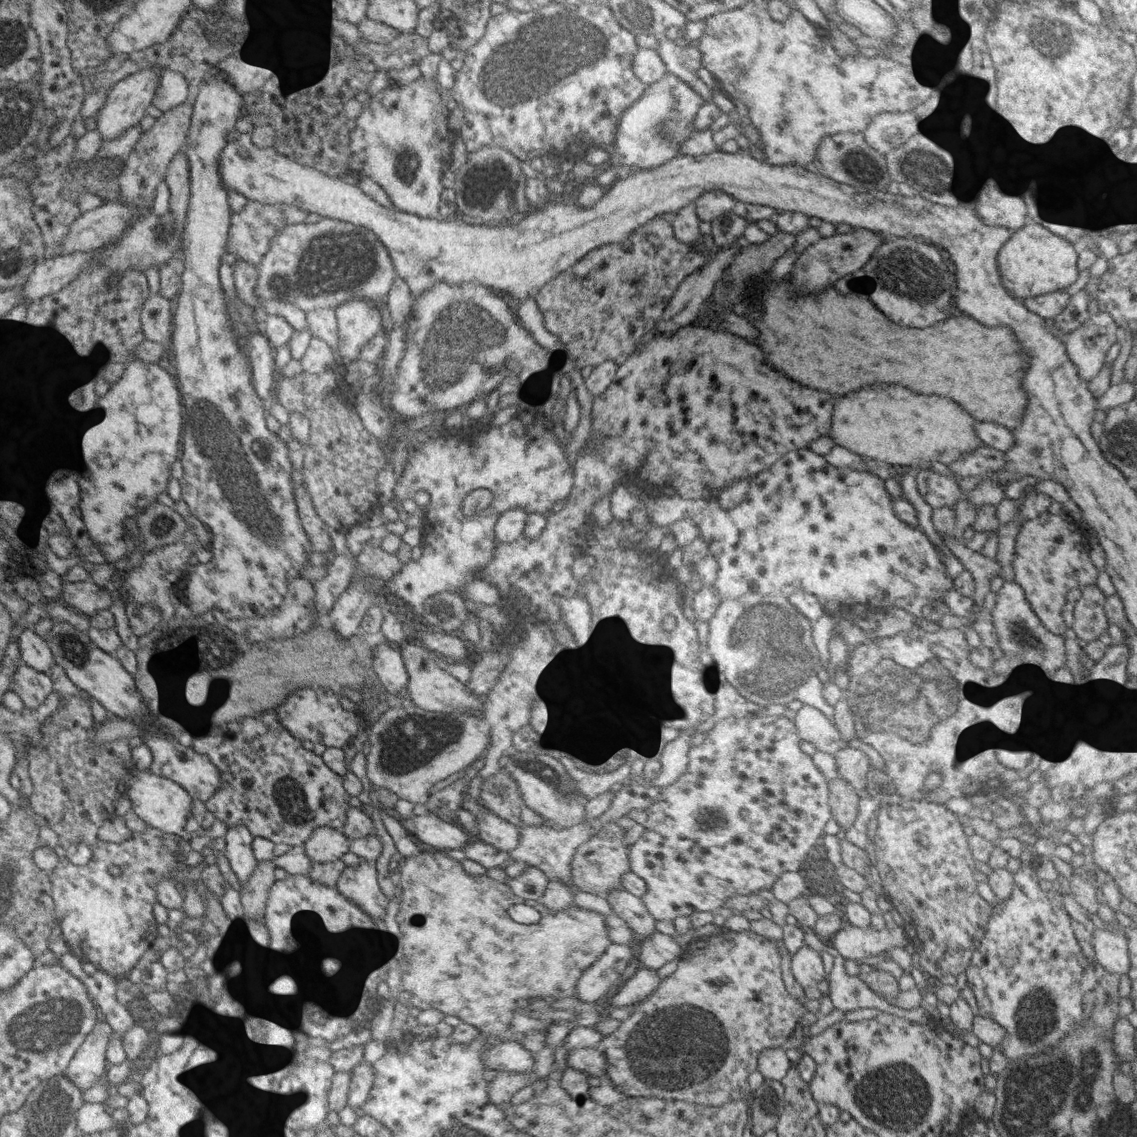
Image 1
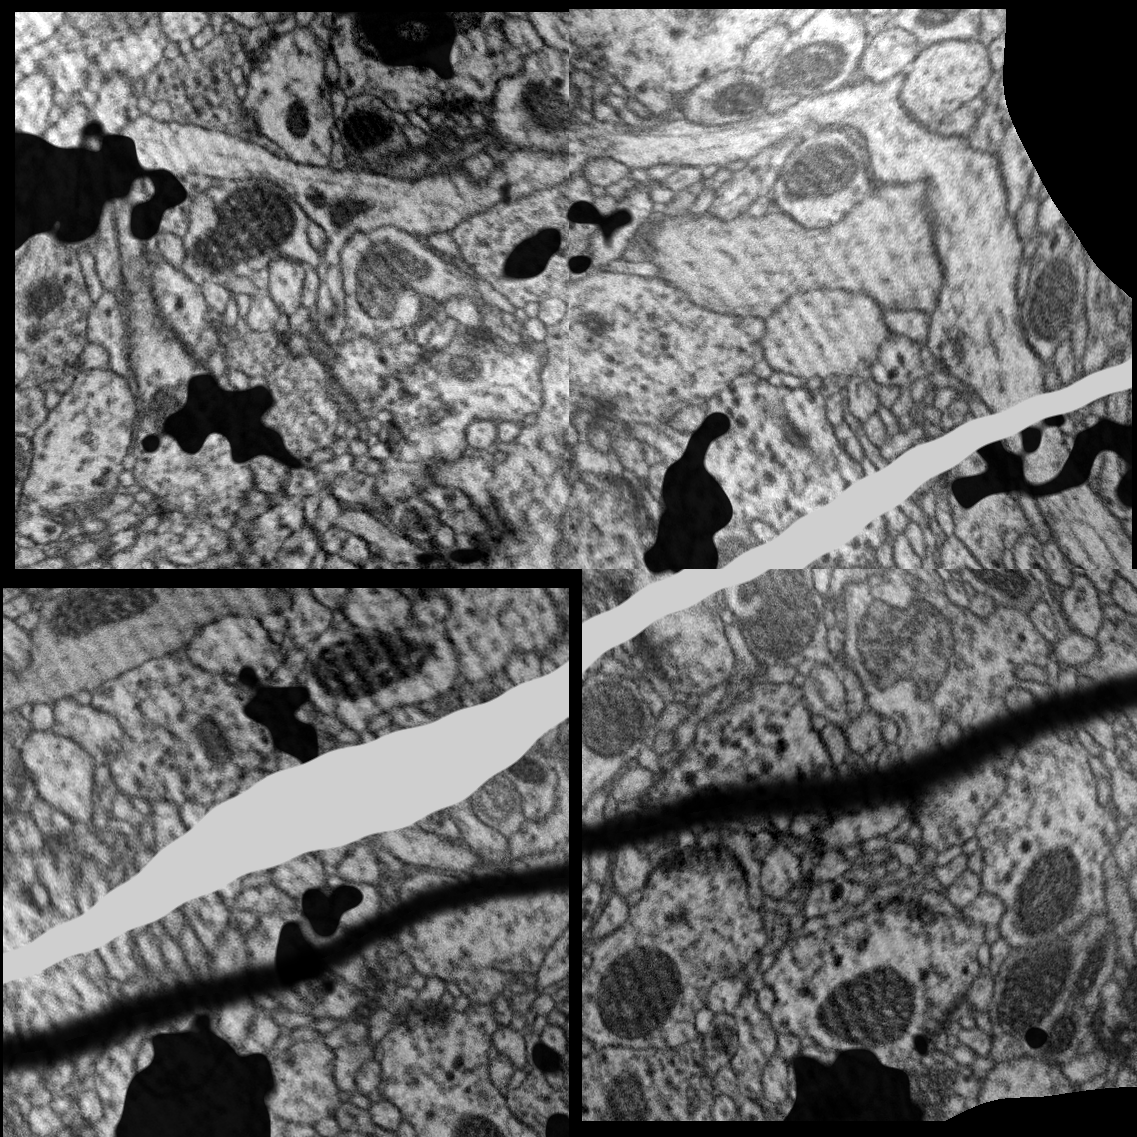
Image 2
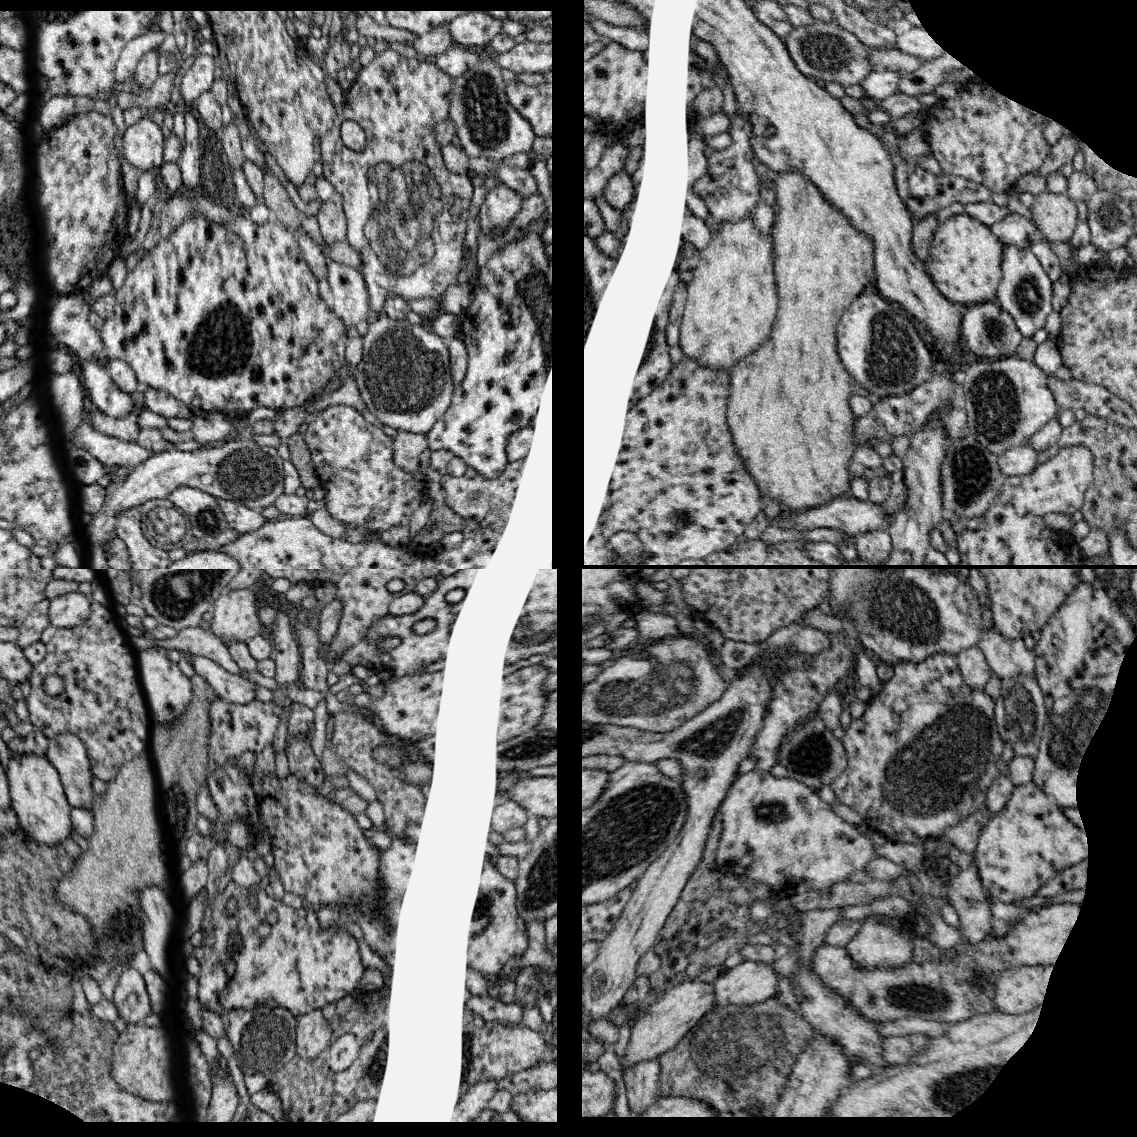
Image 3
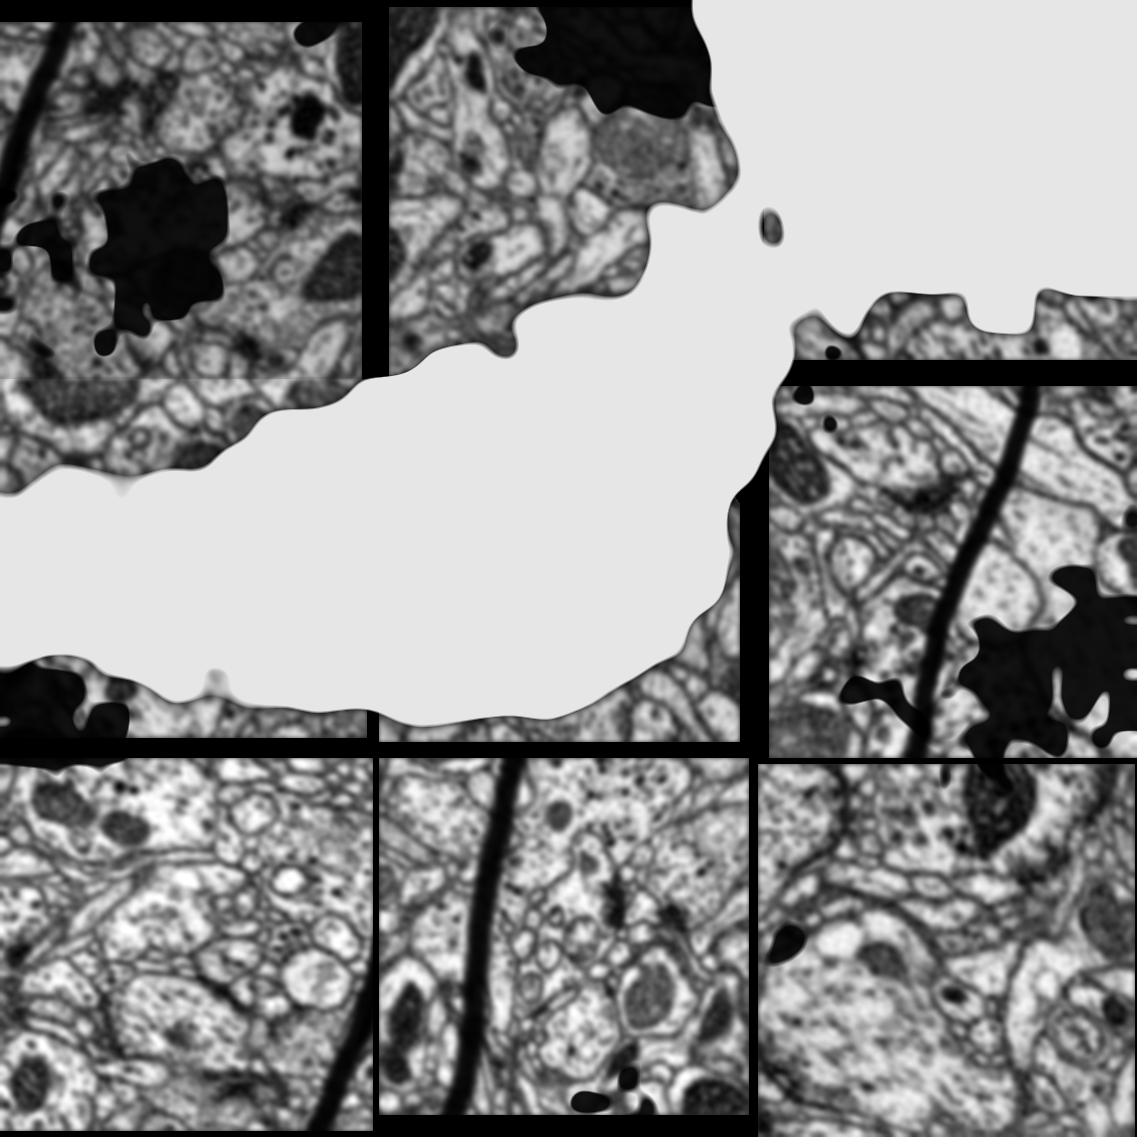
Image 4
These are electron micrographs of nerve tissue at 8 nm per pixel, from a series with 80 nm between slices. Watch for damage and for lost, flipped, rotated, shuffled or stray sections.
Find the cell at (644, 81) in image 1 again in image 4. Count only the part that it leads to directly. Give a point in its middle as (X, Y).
(186, 409)

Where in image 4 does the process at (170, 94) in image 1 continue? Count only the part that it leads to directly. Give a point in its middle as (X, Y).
(587, 209)

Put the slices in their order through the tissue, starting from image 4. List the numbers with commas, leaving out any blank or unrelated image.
4, 3, 2, 1

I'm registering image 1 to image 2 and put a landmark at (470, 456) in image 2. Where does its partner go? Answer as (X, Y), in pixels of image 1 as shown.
(494, 550)

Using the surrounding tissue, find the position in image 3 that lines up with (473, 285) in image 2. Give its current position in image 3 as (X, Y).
(688, 617)

